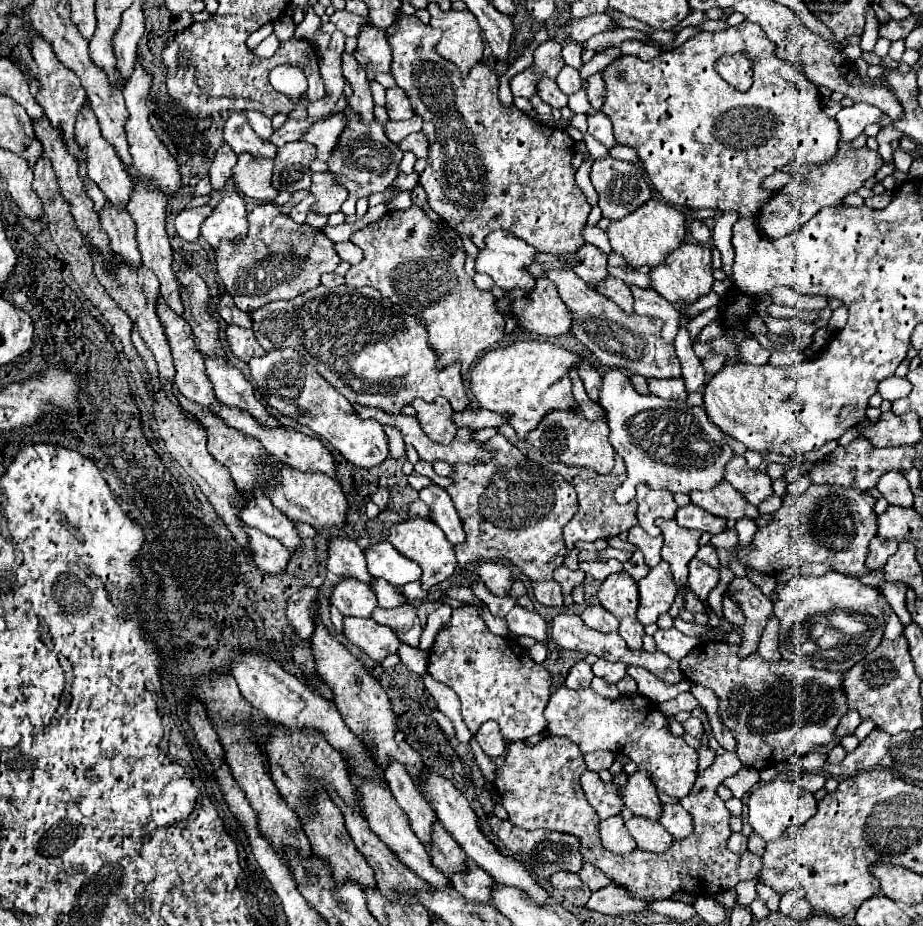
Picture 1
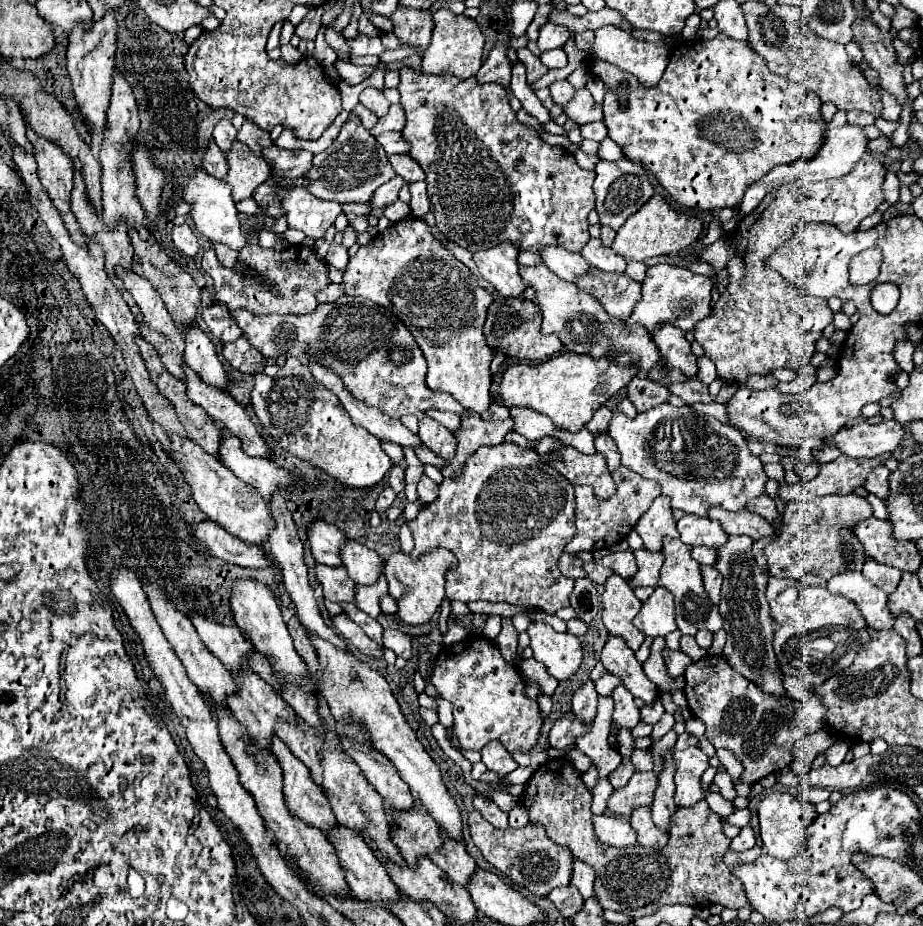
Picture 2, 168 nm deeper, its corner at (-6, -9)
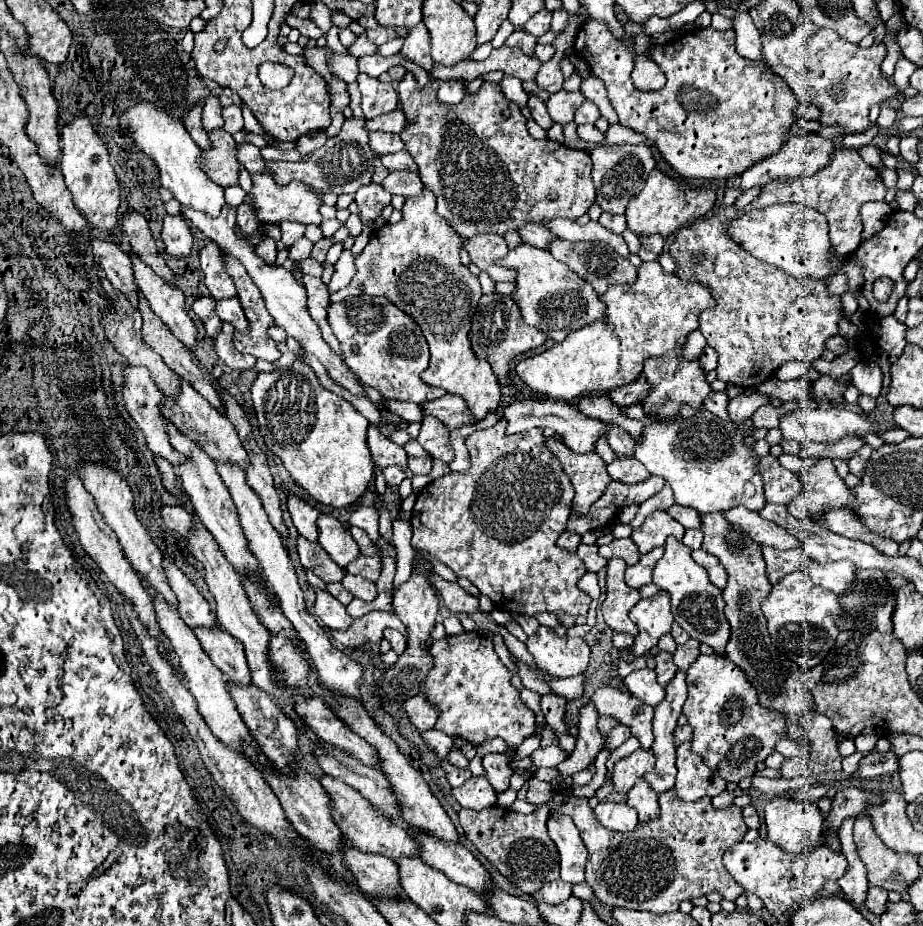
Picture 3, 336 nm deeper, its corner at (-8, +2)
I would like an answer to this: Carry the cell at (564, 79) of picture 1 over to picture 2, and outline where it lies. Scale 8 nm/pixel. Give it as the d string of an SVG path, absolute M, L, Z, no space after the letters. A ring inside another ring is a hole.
M555 81L549 85L549 93L555 105L565 105L573 97L575 89L567 81Z

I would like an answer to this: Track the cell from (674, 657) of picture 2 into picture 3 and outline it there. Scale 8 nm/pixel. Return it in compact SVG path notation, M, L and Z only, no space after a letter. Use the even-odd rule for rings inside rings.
M659 650L659 654L655 656L655 660L657 660L657 668L655 668L655 672L657 672L657 682L665 688L665 686L675 678L677 666L673 664L671 654L669 654L669 652L663 652L663 650Z

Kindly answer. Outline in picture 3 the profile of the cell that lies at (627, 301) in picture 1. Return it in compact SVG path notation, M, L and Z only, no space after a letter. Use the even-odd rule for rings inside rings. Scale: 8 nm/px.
M555 240L555 244L551 244L549 252L553 254L553 258L561 260L573 272L577 272L583 280L587 280L599 296L603 296L609 286L615 286L615 284L629 284L631 286L637 280L637 268L605 244L573 244L567 240Z

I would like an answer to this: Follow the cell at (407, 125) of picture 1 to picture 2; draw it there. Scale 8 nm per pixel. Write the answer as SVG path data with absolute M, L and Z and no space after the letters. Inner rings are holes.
M385 133L385 135L379 135L377 141L379 141L381 147L385 149L387 157L399 155L399 153L407 153L407 151L409 151L409 143L403 139L401 133Z

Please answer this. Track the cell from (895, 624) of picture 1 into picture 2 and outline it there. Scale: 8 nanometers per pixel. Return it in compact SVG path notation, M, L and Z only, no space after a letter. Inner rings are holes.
M839 573L827 581L827 589L829 593L845 595L849 601L857 603L857 609L869 627L883 631L895 625L895 619L887 609L887 595L879 587L873 587L873 583L869 583L863 573Z

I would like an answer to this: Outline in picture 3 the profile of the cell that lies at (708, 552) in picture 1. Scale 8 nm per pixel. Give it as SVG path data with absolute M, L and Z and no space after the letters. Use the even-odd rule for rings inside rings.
M687 530L685 536L683 536L683 544L689 546L691 550L701 548L701 544L703 544L703 532L701 530Z

